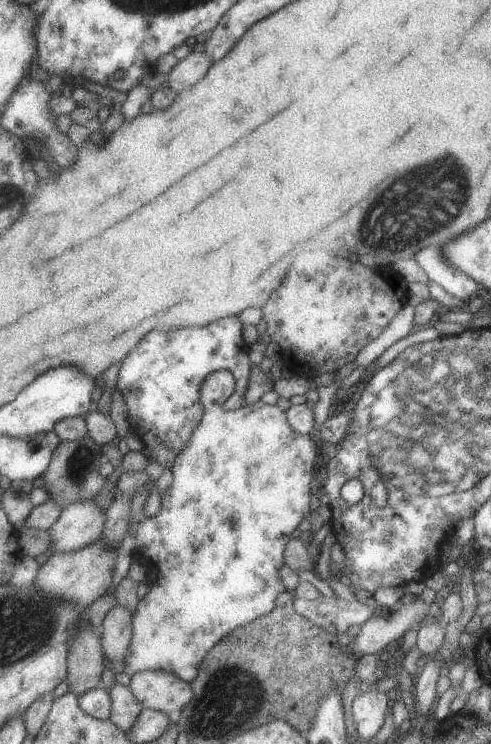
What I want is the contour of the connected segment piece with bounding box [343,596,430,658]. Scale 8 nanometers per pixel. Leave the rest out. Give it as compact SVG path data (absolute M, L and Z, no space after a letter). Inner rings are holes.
M418 596L413 602L404 604L396 611L391 611L385 618L371 615L363 624L361 630L344 648L344 651L355 657L363 654L373 654L392 641L400 640L403 634L413 627L421 626L421 623L429 619L429 603L423 602Z

